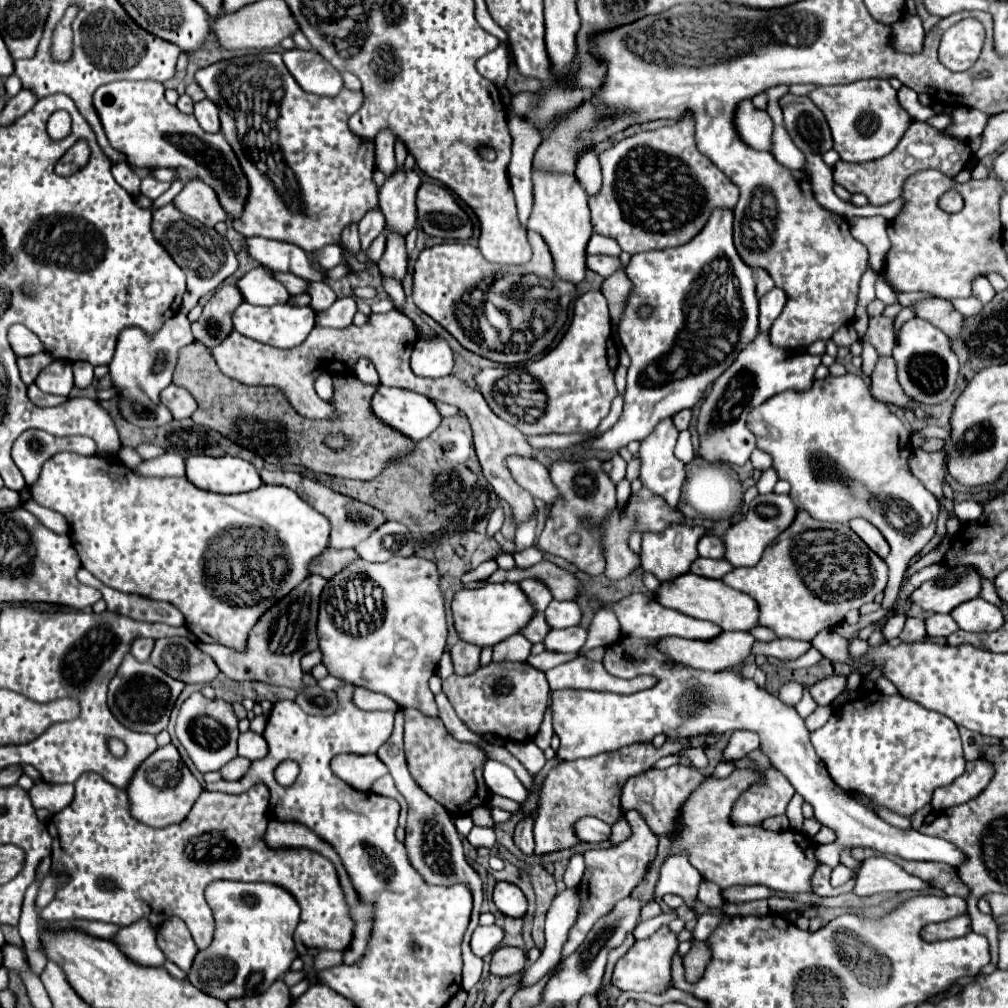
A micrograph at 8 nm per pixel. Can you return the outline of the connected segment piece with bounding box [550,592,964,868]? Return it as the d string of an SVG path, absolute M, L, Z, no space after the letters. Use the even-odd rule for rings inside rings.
M638 592L622 598L620 602L614 602L614 612L620 624L620 638L612 644L612 648L606 648L602 660L604 667L619 678L631 679L648 674L658 682L656 686L630 696L590 690L554 690L550 694L550 708L554 732L560 738L558 756L562 760L590 758L598 752L612 752L634 742L652 742L658 734L670 738L692 738L700 734L722 734L744 728L754 730L760 736L760 750L790 780L796 792L814 808L814 818L836 834L836 842L828 846L816 846L814 854L818 856L818 862L836 868L840 864L842 850L856 846L872 848L882 854L894 854L906 860L946 862L954 868L964 862L964 854L954 844L948 844L942 838L920 834L912 828L902 830L890 826L872 810L858 804L852 794L838 788L814 752L808 728L792 706L782 704L782 700L772 696L766 688L756 686L754 680L742 678L734 670L702 672L672 660L668 654L662 654L656 648L656 642L666 636L712 640L722 632L722 628L712 622L696 620L670 610L648 594ZM692 696L696 696L698 704L688 710L688 702L694 700Z

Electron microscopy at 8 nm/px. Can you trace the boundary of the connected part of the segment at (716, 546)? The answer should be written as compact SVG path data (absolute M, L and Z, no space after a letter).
M702 536L698 552L704 558L724 558L724 540L720 536Z

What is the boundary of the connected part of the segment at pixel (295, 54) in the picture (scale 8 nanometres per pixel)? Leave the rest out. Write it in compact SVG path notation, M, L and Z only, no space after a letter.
M294 48L286 50L282 56L286 68L306 92L320 96L336 96L344 86L340 72L330 66L318 52L304 52Z

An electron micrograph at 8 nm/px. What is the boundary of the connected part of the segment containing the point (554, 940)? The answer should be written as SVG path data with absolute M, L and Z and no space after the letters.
M566 888L552 900L546 914L546 946L540 958L524 970L520 988L536 984L562 960L562 946L568 940L568 932L574 926L574 920L578 918L578 904L580 896L576 888Z

